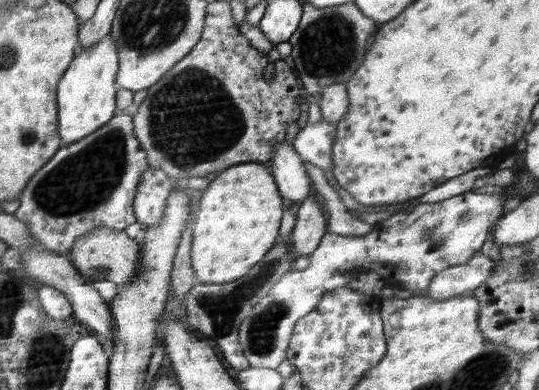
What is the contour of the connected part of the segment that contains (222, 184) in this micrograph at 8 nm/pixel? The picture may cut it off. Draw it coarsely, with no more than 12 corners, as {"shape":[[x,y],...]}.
{"shape":[[264,163],[201,194],[191,265],[201,284],[246,276],[283,211]]}

